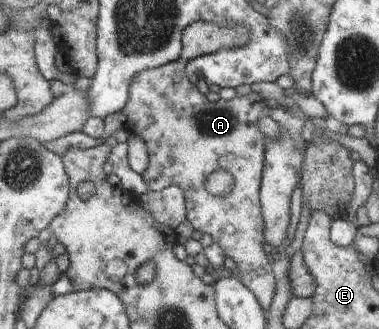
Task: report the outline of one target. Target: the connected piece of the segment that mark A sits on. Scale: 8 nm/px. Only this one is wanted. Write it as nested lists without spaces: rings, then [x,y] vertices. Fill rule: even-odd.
[[[196,21],[189,24],[184,32],[184,48],[176,62],[171,62],[155,69],[148,69],[133,76],[129,88],[129,99],[125,104],[126,129],[128,132],[140,135],[146,143],[149,156],[148,170],[142,175],[150,191],[162,190],[166,187],[179,186],[187,198],[187,219],[193,230],[203,234],[210,234],[214,242],[228,258],[236,263],[236,273],[240,273],[240,281],[258,299],[264,312],[269,309],[273,301],[273,292],[277,285],[274,273],[270,266],[268,254],[264,253],[265,238],[264,219],[261,213],[259,190],[261,185],[262,169],[264,166],[264,149],[267,137],[258,128],[260,116],[270,116],[271,108],[266,106],[266,95],[251,91],[242,98],[236,97],[226,101],[220,99],[211,102],[198,91],[196,86],[188,81],[185,75],[185,66],[189,60],[205,53],[215,53],[222,49],[237,49],[246,47],[250,42],[249,28],[239,25],[217,25],[206,21]],[[224,169],[233,176],[233,189],[226,196],[212,196],[205,187],[205,180],[215,170]]]

